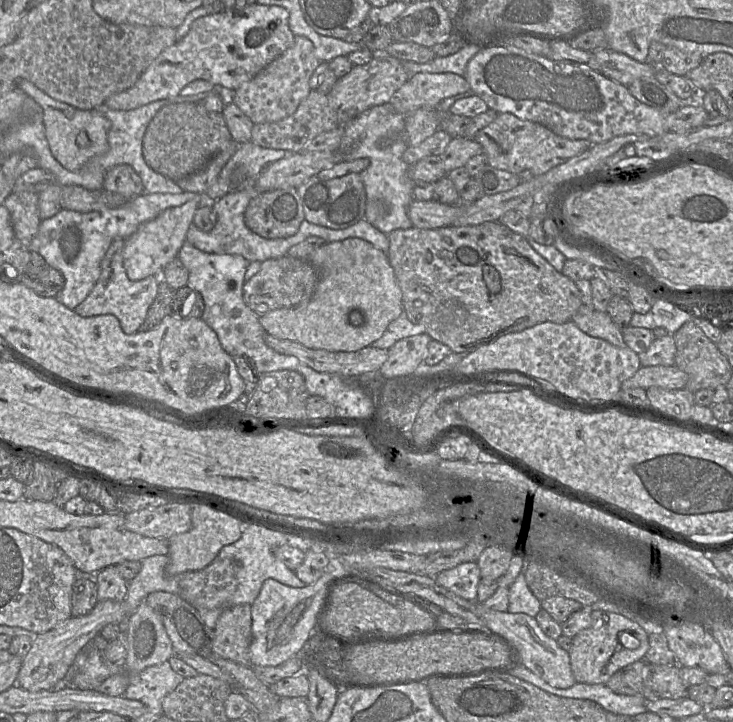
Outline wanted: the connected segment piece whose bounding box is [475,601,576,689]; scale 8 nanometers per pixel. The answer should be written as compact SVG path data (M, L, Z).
M475 601L475 608L477 613L483 617L491 633L503 637L510 644L509 647L514 654L514 661L523 664L553 687L567 689L576 683L571 670L569 652L562 649L557 640L544 633L535 617L525 613L491 610L478 601Z

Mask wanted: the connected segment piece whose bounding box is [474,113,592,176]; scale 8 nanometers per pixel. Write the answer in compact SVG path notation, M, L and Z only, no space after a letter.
M499 113L489 125L479 130L474 140L482 145L488 164L519 176L538 176L566 160L581 154L592 143L585 139L569 139L555 134L547 127L521 120L512 113Z

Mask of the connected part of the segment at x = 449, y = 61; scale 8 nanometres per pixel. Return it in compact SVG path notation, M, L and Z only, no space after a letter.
M464 45L454 54L435 57L427 63L402 61L402 65L409 76L417 73L455 73L465 77L465 70L469 60L480 51L475 45Z

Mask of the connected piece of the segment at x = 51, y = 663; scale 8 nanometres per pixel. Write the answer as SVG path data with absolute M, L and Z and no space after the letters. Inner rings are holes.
M104 600L99 601L89 614L80 617L72 616L53 629L37 634L30 651L23 658L16 685L30 692L52 690L60 686L81 649L90 643L106 625L125 622L128 617L124 601Z

